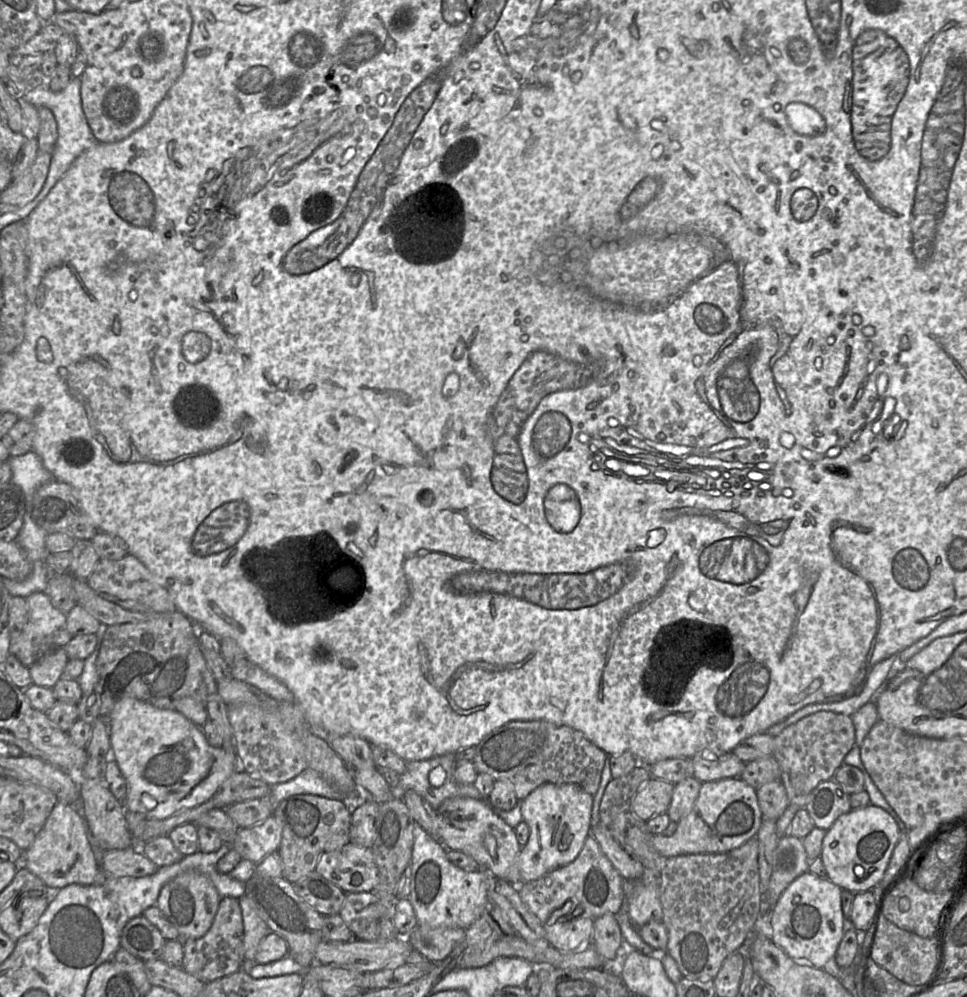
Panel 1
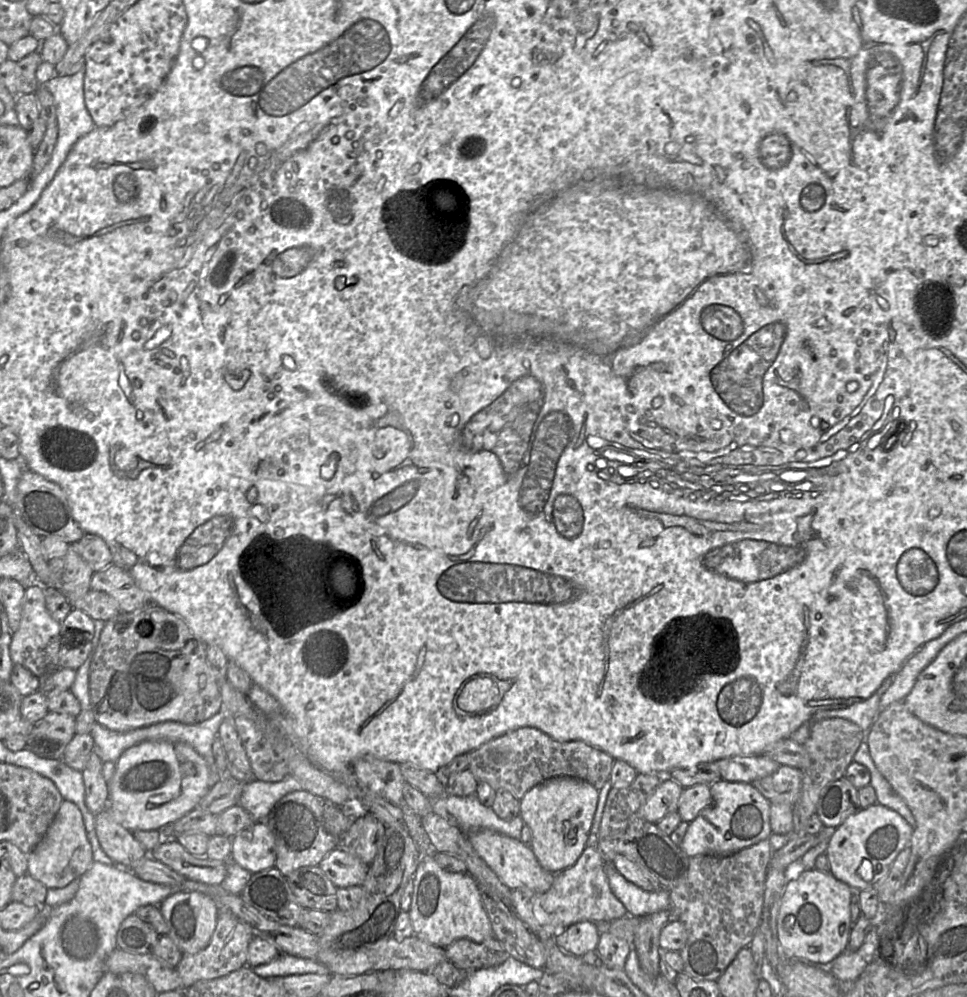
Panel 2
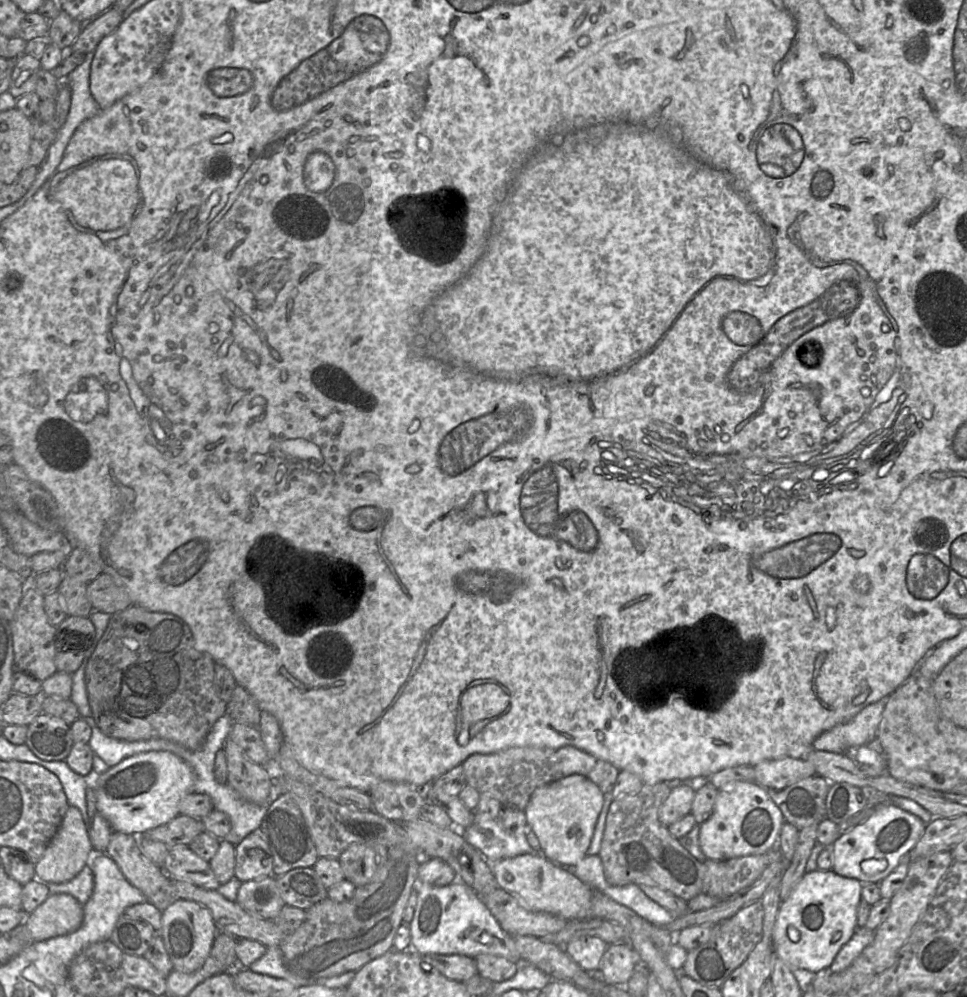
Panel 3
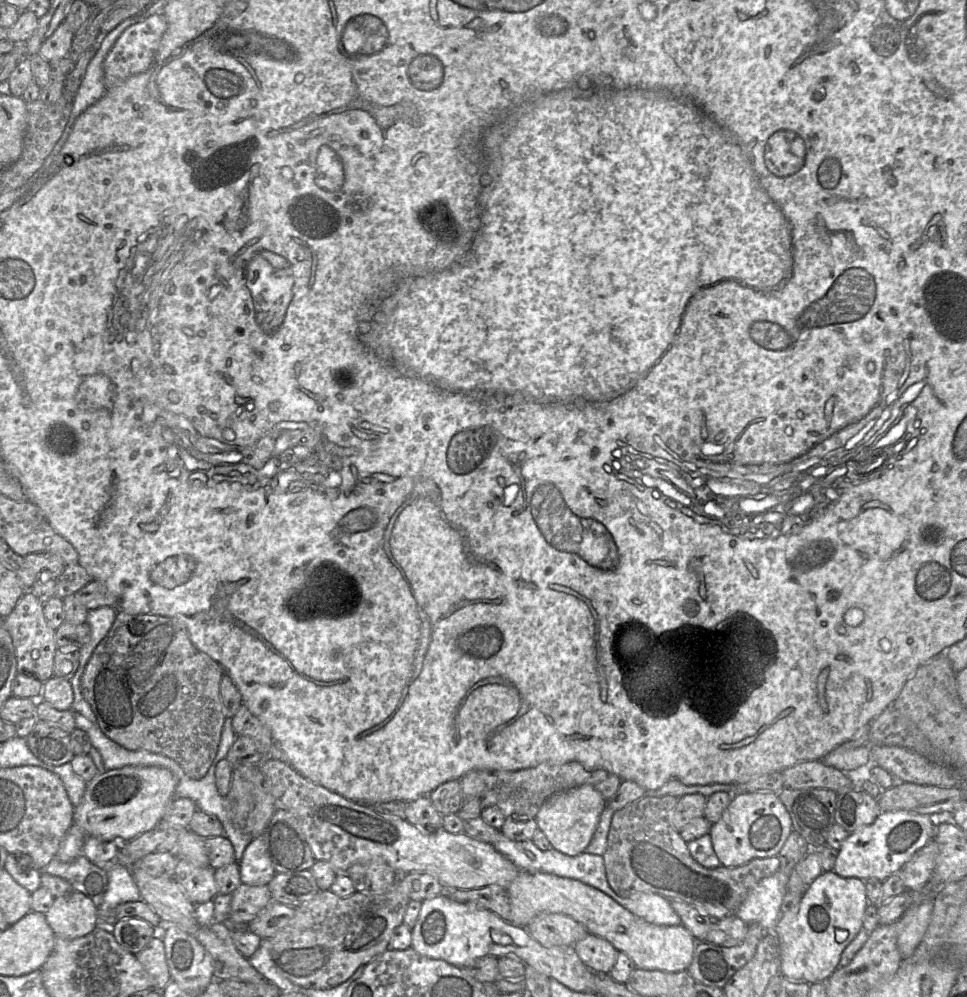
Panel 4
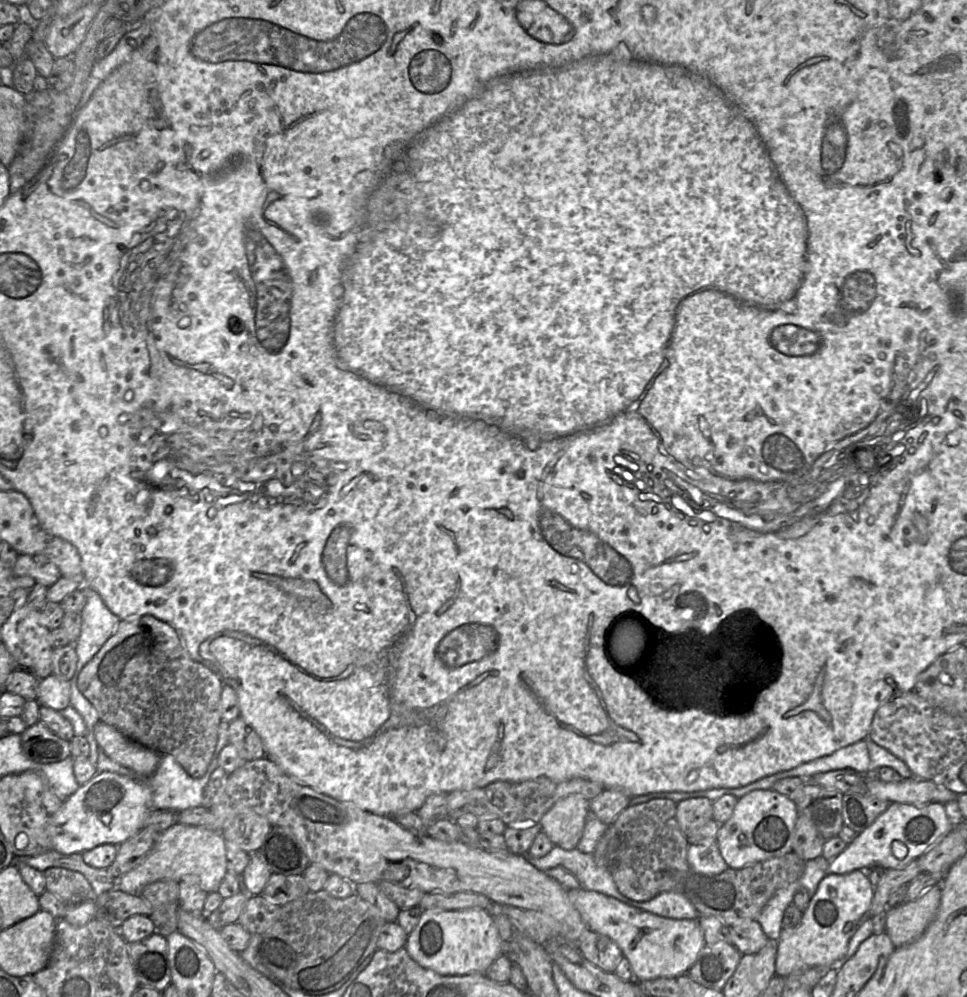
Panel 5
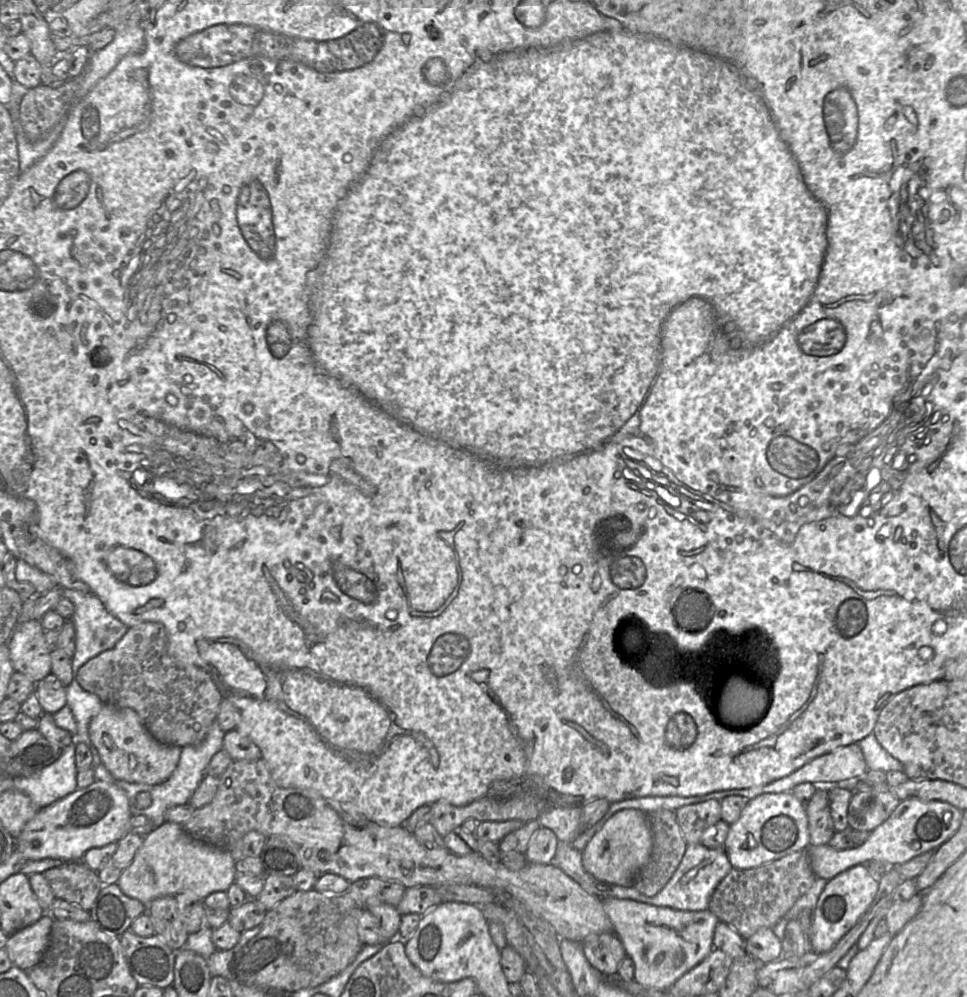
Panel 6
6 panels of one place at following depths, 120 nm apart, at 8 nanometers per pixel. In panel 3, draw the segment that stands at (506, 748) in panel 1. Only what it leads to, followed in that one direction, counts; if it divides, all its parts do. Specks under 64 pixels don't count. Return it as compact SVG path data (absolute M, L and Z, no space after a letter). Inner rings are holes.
M571 745L558 748L511 747L489 754L473 754L463 762L463 770L466 784L479 793L491 794L504 806L516 807L522 811L525 811L533 792L541 786L579 774L590 779L606 793L612 790L620 771L610 762Z

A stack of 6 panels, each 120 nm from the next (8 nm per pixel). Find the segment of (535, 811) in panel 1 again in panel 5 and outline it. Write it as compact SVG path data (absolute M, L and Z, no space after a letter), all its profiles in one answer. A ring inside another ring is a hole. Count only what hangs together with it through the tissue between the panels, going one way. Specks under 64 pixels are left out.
M571 794L558 800L539 823L554 845L572 850L582 837L589 811L588 798Z

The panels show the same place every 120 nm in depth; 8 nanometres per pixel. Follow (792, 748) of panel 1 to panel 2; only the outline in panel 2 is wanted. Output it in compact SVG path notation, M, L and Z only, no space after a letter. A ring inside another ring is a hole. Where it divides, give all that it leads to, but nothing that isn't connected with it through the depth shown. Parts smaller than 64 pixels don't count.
M829 718L816 723L812 728L809 737L802 745L810 758L810 766L803 772L802 787L800 795L796 803L793 805L793 830L791 838L795 835L805 835L805 826L809 818L816 813L817 803L823 788L836 780L842 779L849 764L853 761L853 757L858 750L864 738L864 731L854 722L842 718Z

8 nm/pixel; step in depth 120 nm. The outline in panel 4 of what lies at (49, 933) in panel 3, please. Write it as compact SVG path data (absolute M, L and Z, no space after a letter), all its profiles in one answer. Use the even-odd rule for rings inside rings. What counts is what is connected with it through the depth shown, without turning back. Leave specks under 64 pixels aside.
M70 891L54 899L45 918L56 937L72 939L97 927L98 907L81 892Z

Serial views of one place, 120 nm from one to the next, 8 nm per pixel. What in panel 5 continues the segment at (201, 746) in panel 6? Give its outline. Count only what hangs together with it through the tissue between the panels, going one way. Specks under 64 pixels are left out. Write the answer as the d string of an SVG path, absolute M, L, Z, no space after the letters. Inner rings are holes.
M224 721L220 722L218 728L218 739L213 758L207 768L206 773L199 778L191 777L184 770L184 768L177 762L175 757L173 757L171 754L163 754L161 756L159 765L153 774L143 775L113 761L105 754L103 749L99 746L96 768L98 772L114 772L120 775L127 776L130 779L148 787L152 793L153 809L169 809L176 812L180 812L187 808L202 806L204 789L210 779L211 774L218 767L218 757L221 750L229 743L228 728L229 728L228 722Z

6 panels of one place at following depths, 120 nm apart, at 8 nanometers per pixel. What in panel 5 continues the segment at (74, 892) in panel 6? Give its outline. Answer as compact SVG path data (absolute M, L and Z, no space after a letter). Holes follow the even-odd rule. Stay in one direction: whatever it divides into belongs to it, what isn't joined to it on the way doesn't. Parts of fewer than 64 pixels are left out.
M53 867L43 871L43 875L45 889L66 904L77 904L95 898L89 881L79 872Z

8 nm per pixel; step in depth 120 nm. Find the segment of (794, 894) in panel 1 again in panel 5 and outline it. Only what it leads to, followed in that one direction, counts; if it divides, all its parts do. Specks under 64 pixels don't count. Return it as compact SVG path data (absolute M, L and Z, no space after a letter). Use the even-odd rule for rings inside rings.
M854 870L847 874L827 873L810 898L807 909L802 913L801 922L794 928L782 928L778 940L776 955L776 974L786 977L795 971L813 966L837 966L845 960L848 944L855 930L862 924L862 917L868 912L874 897L872 886L866 870Z

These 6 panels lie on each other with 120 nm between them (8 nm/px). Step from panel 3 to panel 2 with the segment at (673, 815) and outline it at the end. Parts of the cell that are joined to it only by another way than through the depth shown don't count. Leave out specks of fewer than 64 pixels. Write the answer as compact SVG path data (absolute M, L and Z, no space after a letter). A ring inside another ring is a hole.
M660 776L664 779L642 808L643 817L655 824L669 813L677 812L678 801L684 789L677 781Z

